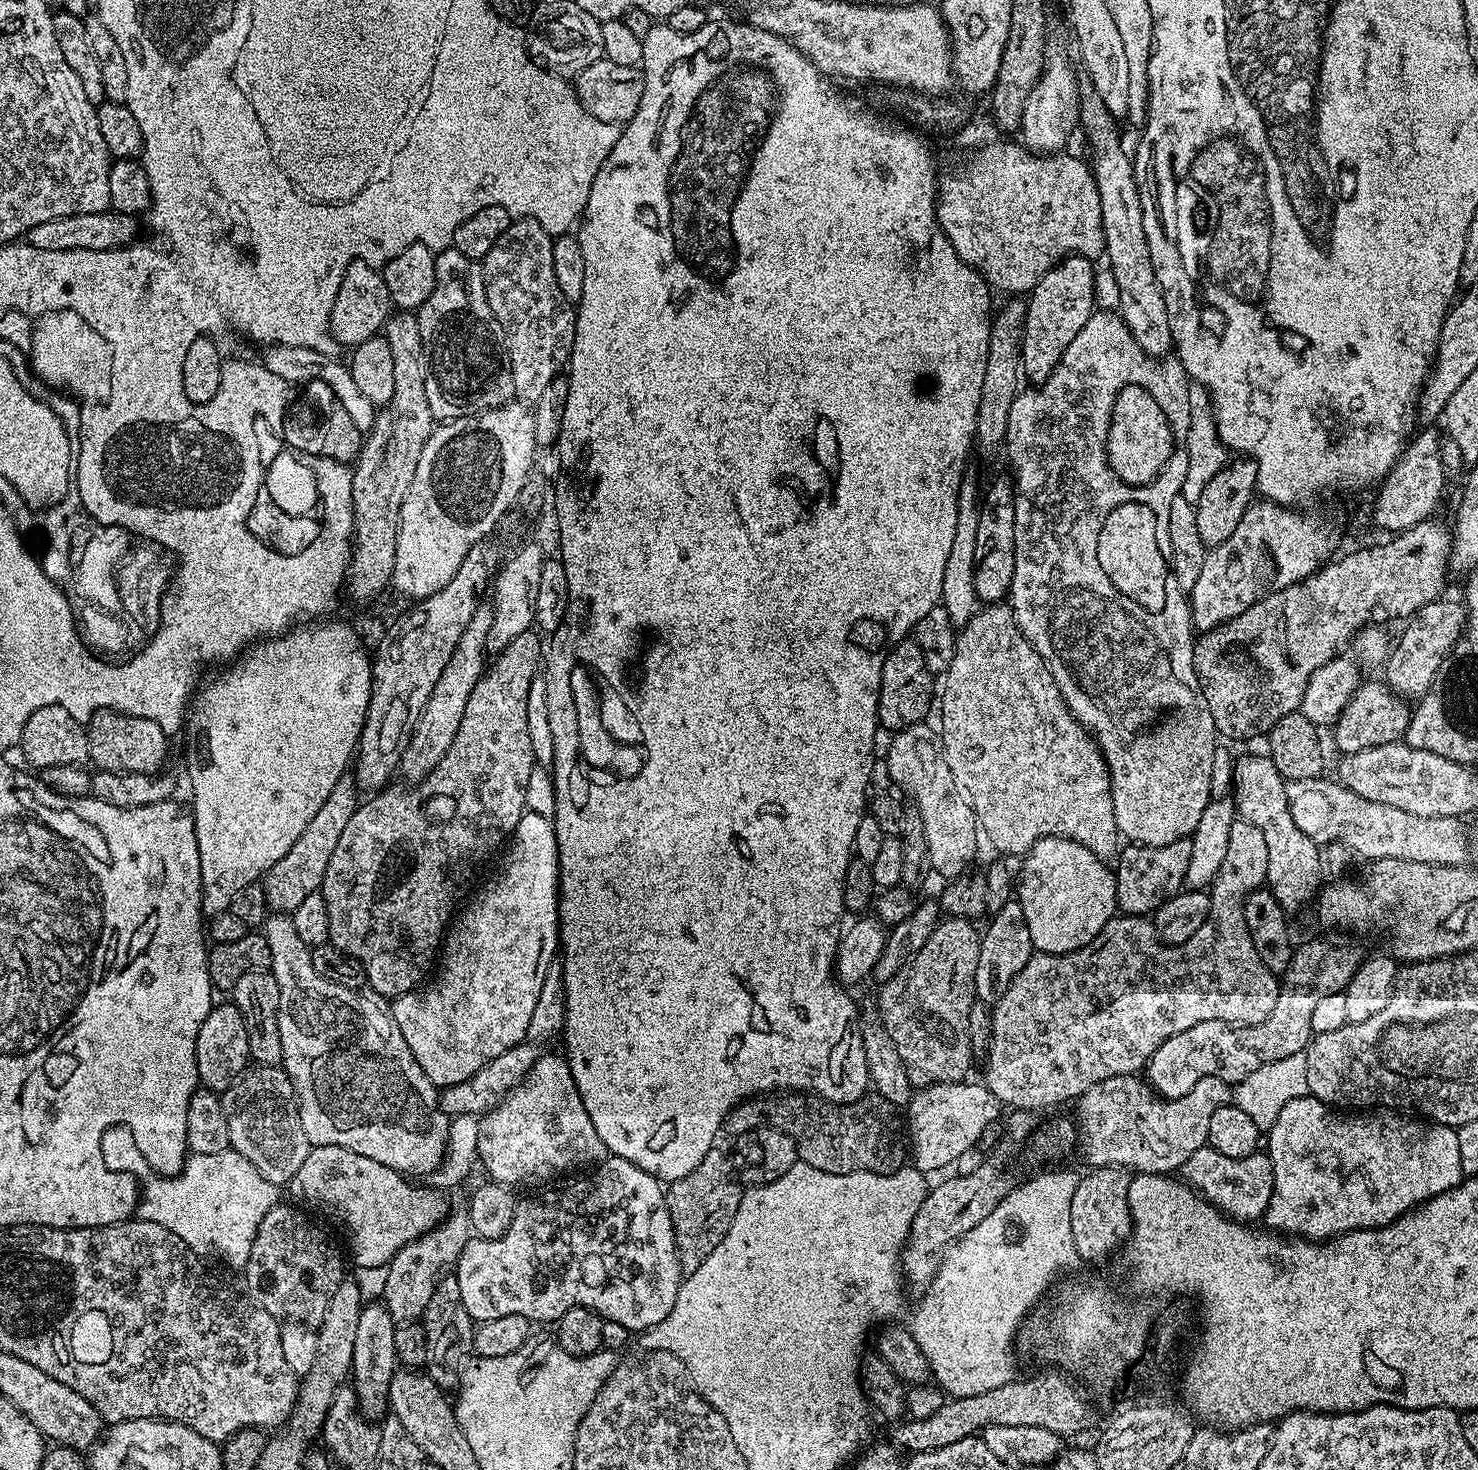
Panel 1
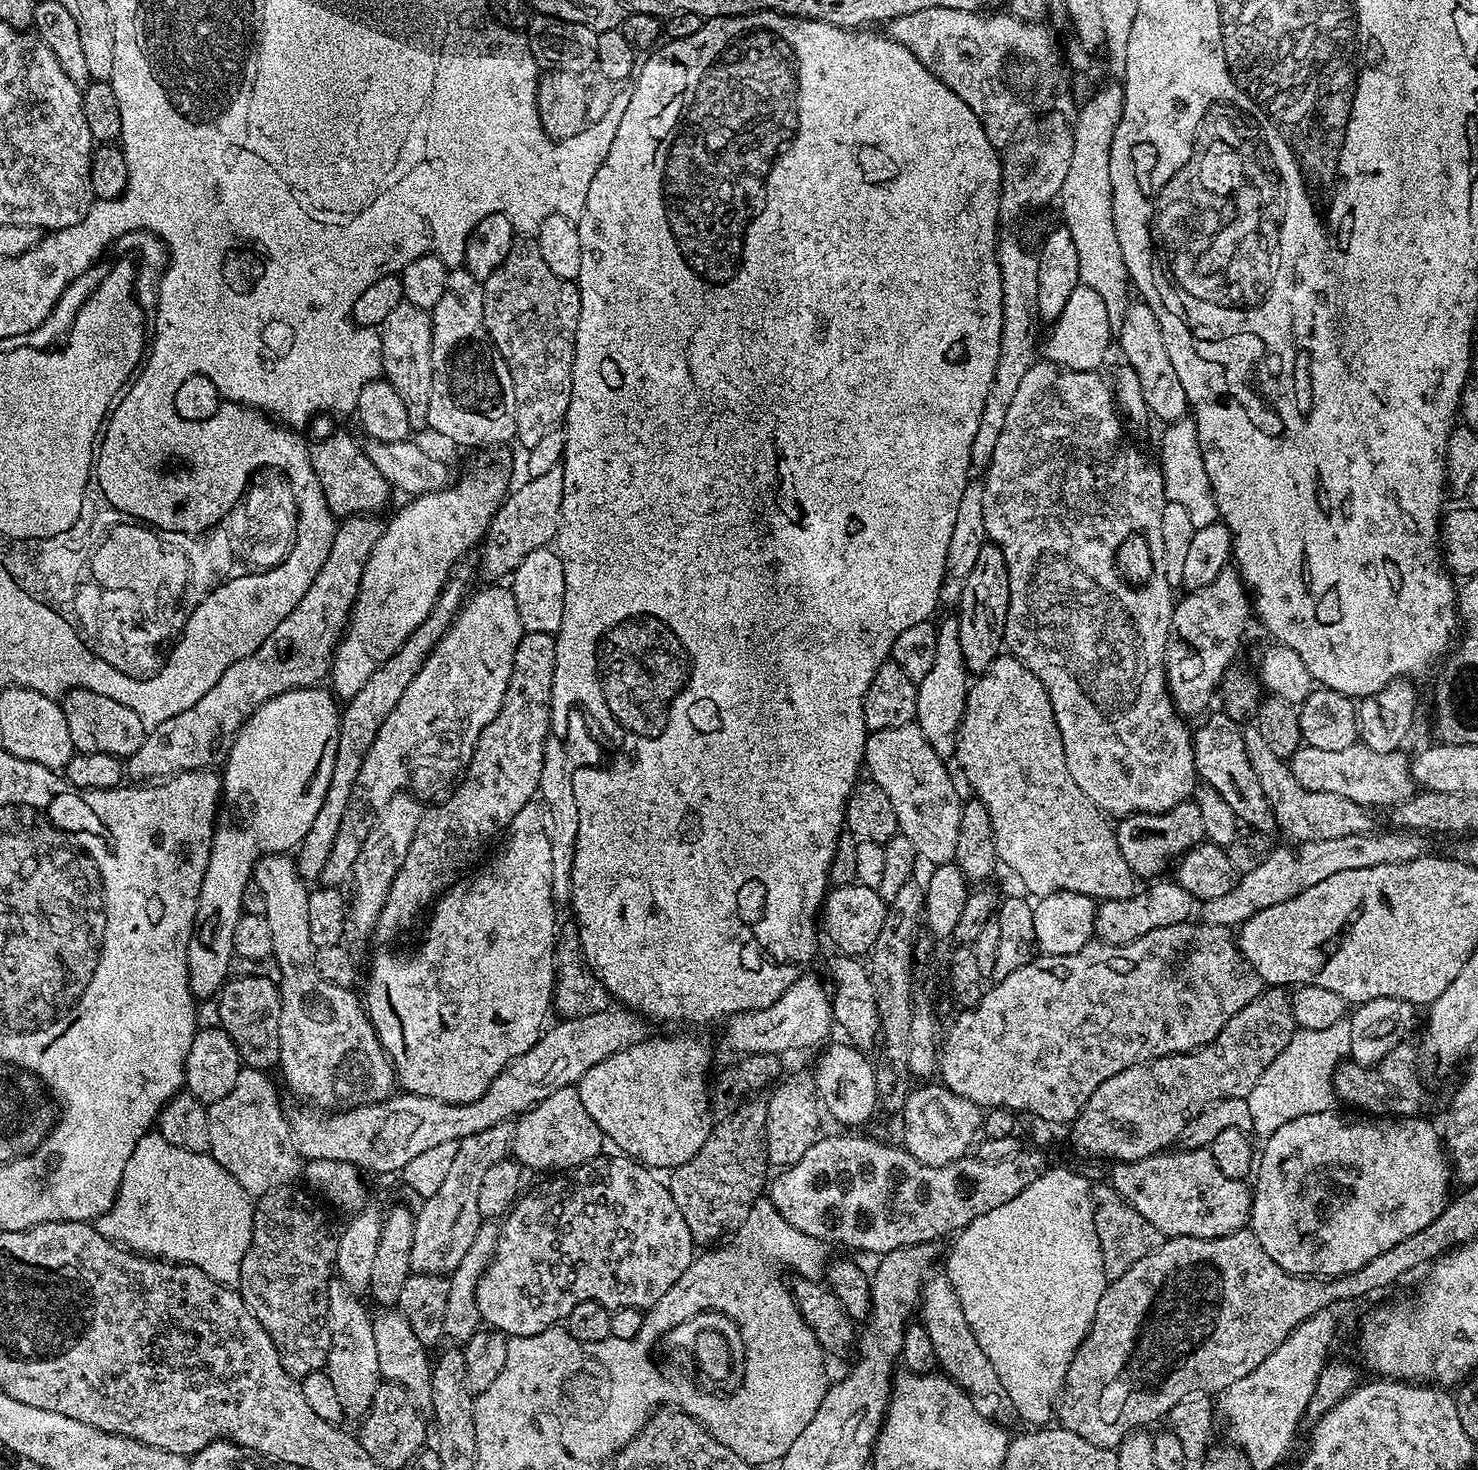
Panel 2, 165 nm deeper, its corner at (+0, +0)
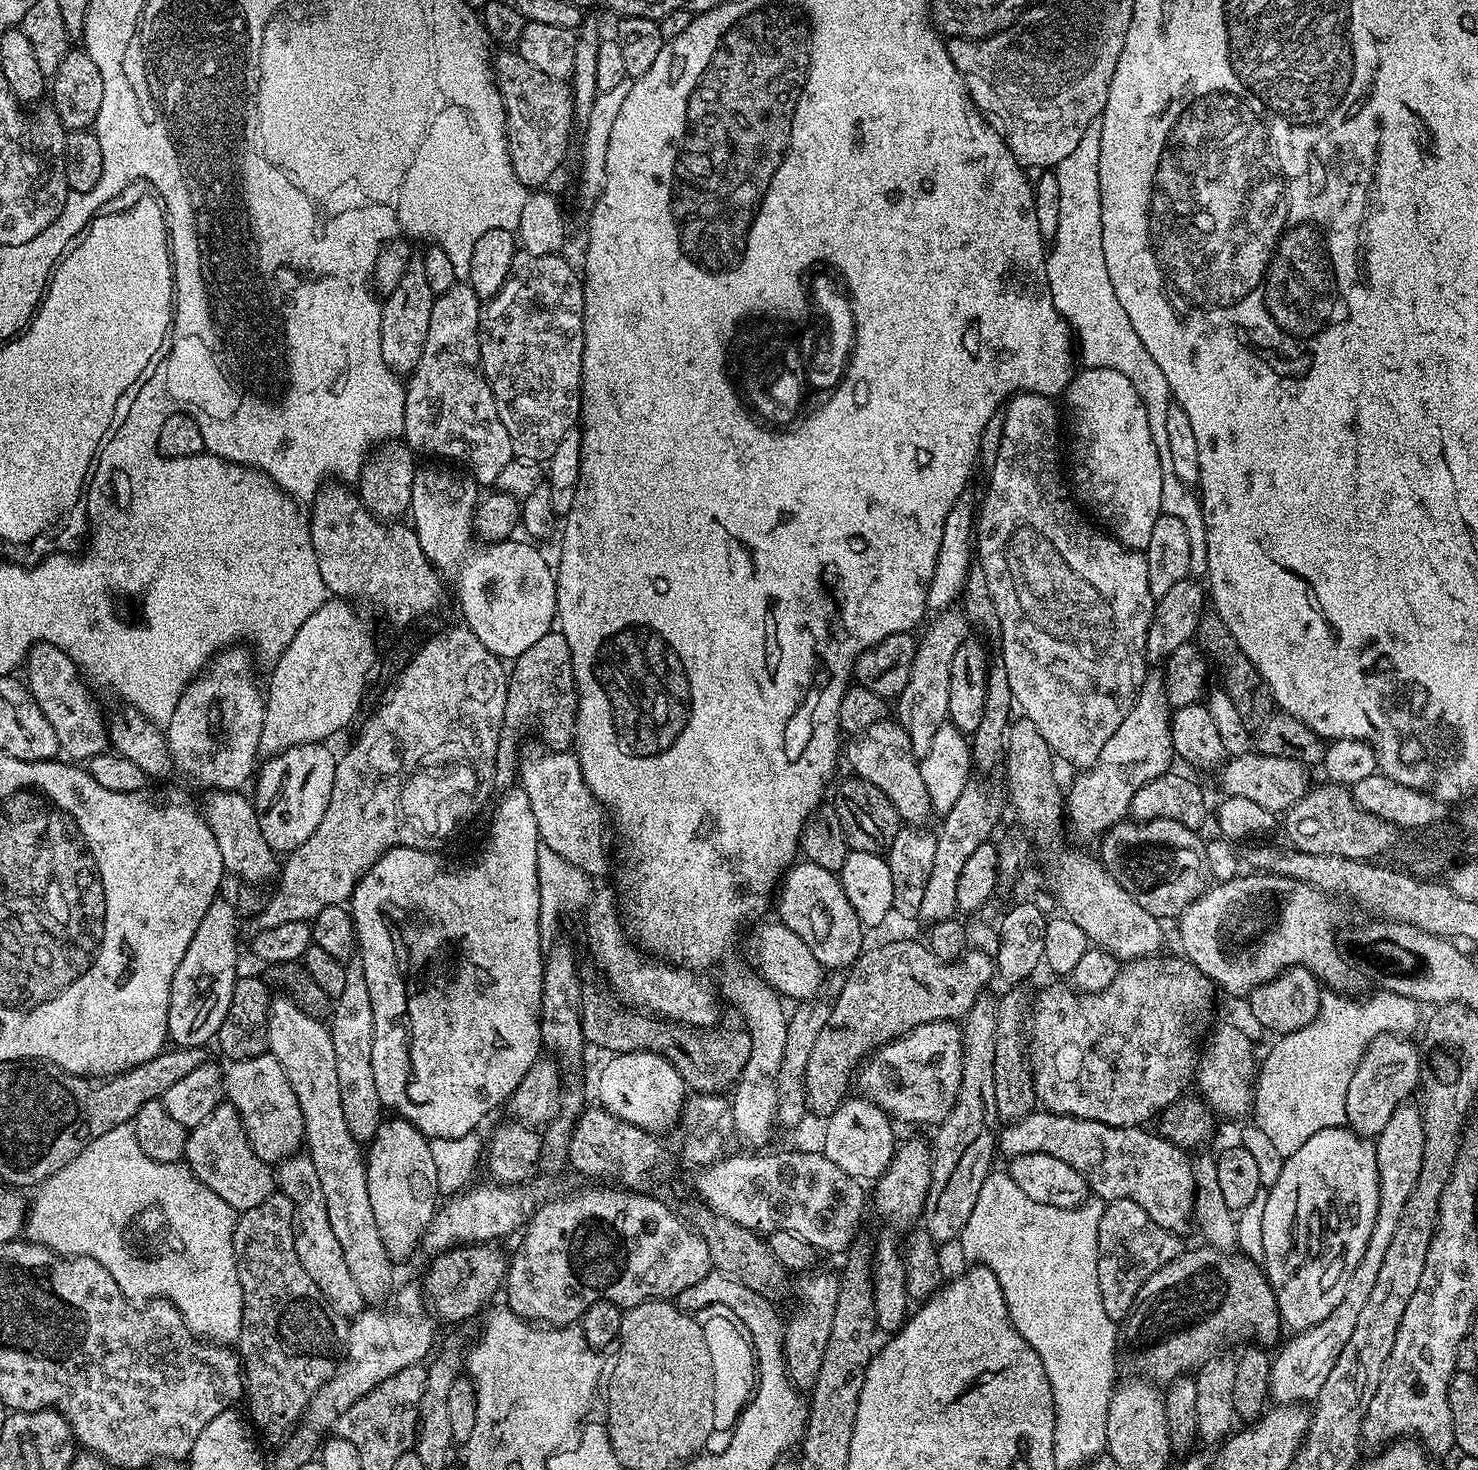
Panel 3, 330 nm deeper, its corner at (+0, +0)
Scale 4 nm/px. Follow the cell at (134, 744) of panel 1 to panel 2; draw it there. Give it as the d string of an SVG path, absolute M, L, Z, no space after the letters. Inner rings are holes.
M72 688L64 693L62 707L66 714L66 726L70 729L70 742L76 752L101 752L127 758L142 746L146 729L142 718L130 710L130 706L122 706L122 702L114 702L114 698L106 698L106 694L94 694L94 690Z

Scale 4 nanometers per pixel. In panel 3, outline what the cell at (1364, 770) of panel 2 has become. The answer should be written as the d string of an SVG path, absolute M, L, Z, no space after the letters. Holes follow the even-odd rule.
M1249 750L1240 756L1225 759L1218 775L1224 796L1246 798L1266 810L1283 814L1294 806L1296 800L1300 800L1310 791L1308 772L1309 769L1297 760L1281 756L1262 756L1255 750Z

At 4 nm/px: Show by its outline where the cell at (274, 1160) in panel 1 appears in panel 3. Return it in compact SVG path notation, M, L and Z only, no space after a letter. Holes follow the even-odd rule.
M222 1102L198 1127L191 1129L188 1141L184 1147L184 1160L188 1169L222 1202L235 1208L237 1213L250 1210L266 1202L278 1185L274 1175L274 1168L269 1161L258 1158L258 1154L248 1143L248 1135L244 1132L244 1124L236 1113L234 1105Z

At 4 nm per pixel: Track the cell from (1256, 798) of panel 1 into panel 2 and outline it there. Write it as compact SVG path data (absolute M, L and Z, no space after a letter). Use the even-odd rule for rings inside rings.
M1216 710L1200 729L1195 729L1192 749L1199 779L1207 787L1222 794L1222 798L1226 798L1226 803L1230 805L1230 810L1234 810L1241 825L1248 824L1244 826L1261 834L1277 831L1278 825L1272 812L1272 803L1262 790L1262 782L1258 782L1258 774L1254 774L1254 766L1250 764L1244 737L1238 731L1237 721L1231 720L1222 710Z

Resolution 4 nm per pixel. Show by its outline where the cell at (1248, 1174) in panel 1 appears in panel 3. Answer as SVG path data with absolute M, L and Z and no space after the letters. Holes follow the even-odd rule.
M1033 1110L1029 1116L1013 1120L999 1129L998 1148L1008 1158L1022 1154L1050 1154L1050 1158L1059 1158L1066 1162L1066 1166L1082 1174L1093 1197L1105 1202L1138 1202L1158 1226L1180 1234L1188 1219L1193 1219L1196 1206L1192 1164L1184 1157L1187 1156L1185 1149L1179 1144L1171 1144L1155 1131L1148 1130L1144 1126L1119 1128L1106 1122Z

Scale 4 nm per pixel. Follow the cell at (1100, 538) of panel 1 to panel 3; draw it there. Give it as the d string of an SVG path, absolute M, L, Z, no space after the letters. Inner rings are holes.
M1024 390L1013 395L1003 409L1004 425L1002 426L1001 446L998 447L997 461L990 467L988 478L988 493L984 496L984 504L978 510L978 527L974 533L978 545L978 563L986 572L990 594L994 606L997 607L998 620L1001 623L998 643L1000 643L999 659L1006 668L1006 678L1010 682L1012 699L1018 708L1024 712L1023 719L1028 720L1046 738L1048 747L1057 757L1060 756L1068 764L1073 764L1076 770L1090 768L1098 754L1102 754L1102 746L1106 746L1106 738L1122 726L1122 718L1130 714L1134 703L1134 694L1144 685L1146 675L1146 634L1156 609L1157 597L1150 594L1148 581L1148 557L1143 551L1124 547L1107 531L1095 532L1086 521L1080 517L1081 509L1068 501L1068 492L1064 489L1064 480L1060 477L1060 464L1056 461L1056 432L1052 427L1056 424L1056 408L1047 396L1040 396L1034 391Z

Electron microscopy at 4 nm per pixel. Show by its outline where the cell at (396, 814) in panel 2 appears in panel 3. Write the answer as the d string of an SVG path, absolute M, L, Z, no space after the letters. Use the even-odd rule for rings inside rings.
M359 959L347 961L346 986L342 994L334 998L330 1009L330 1031L334 1042L334 1062L338 1066L338 1090L342 1098L342 1114L346 1118L346 1126L357 1142L371 1142L382 1119L382 1105L378 1098L378 1090L374 1086L374 1006L370 1006L370 994L366 990L366 974Z

